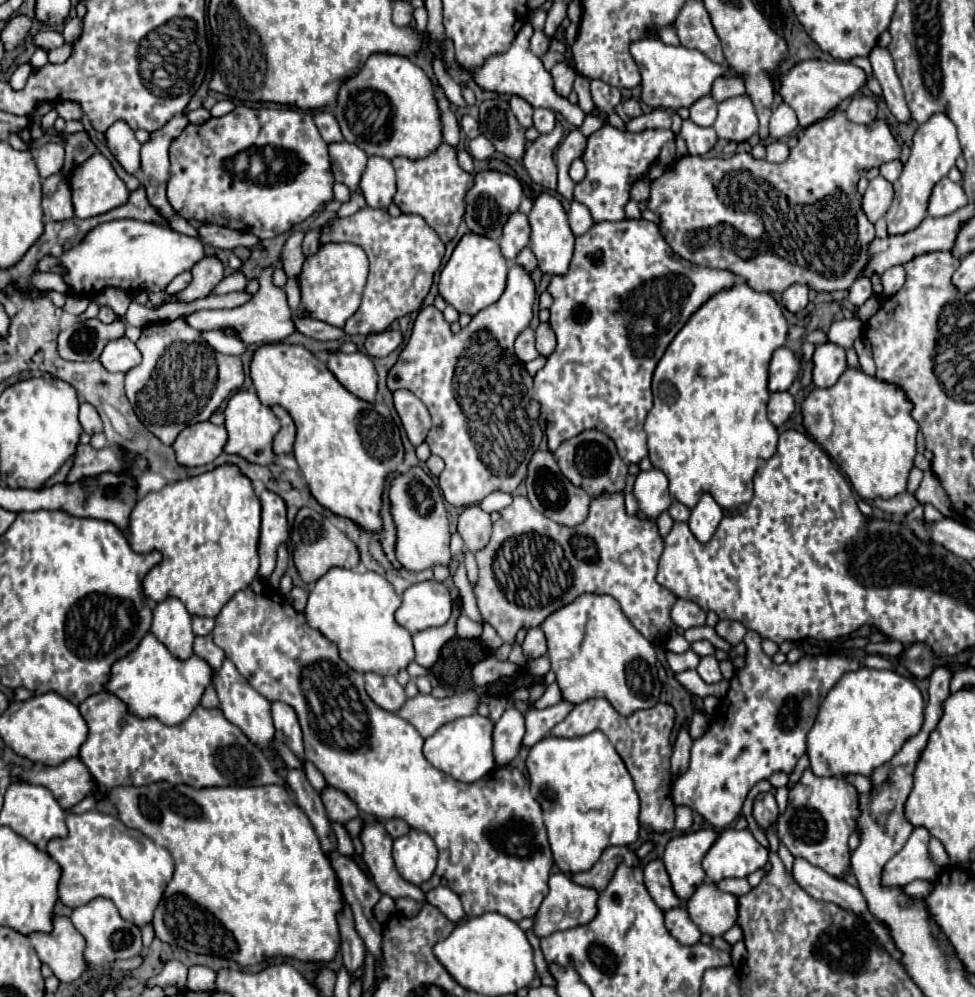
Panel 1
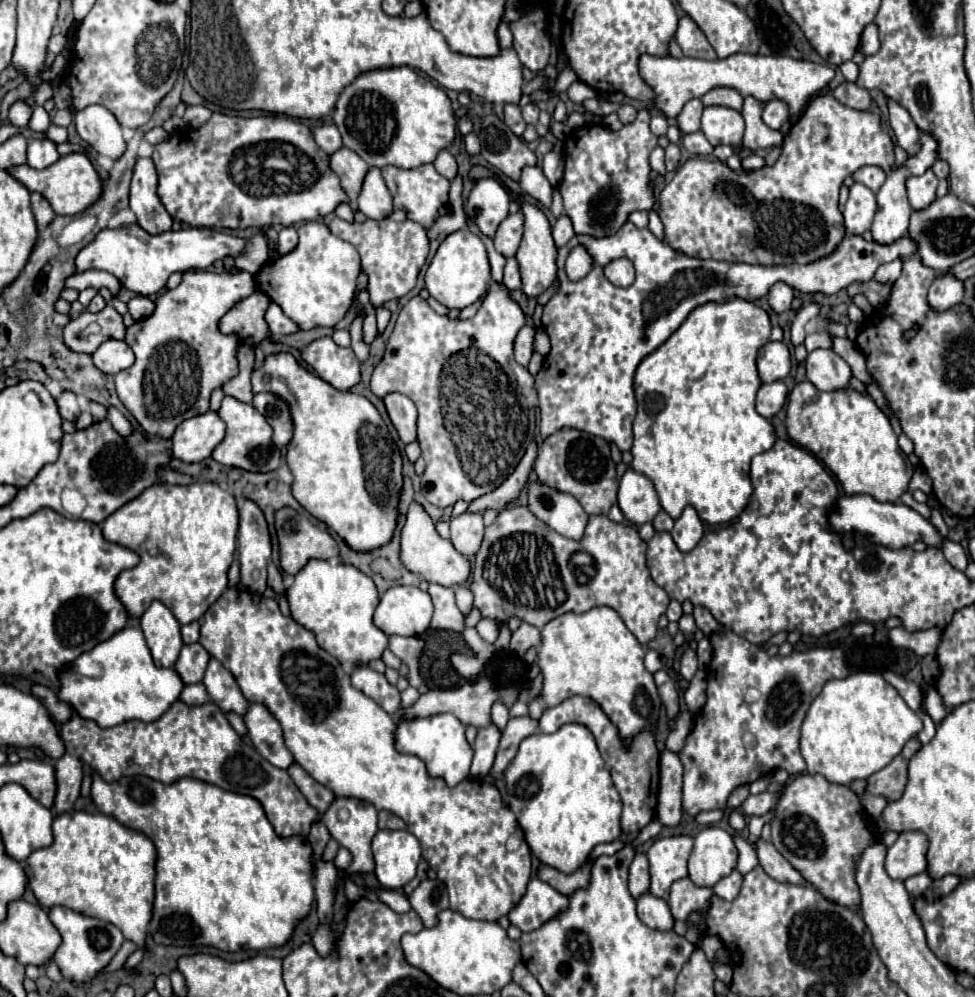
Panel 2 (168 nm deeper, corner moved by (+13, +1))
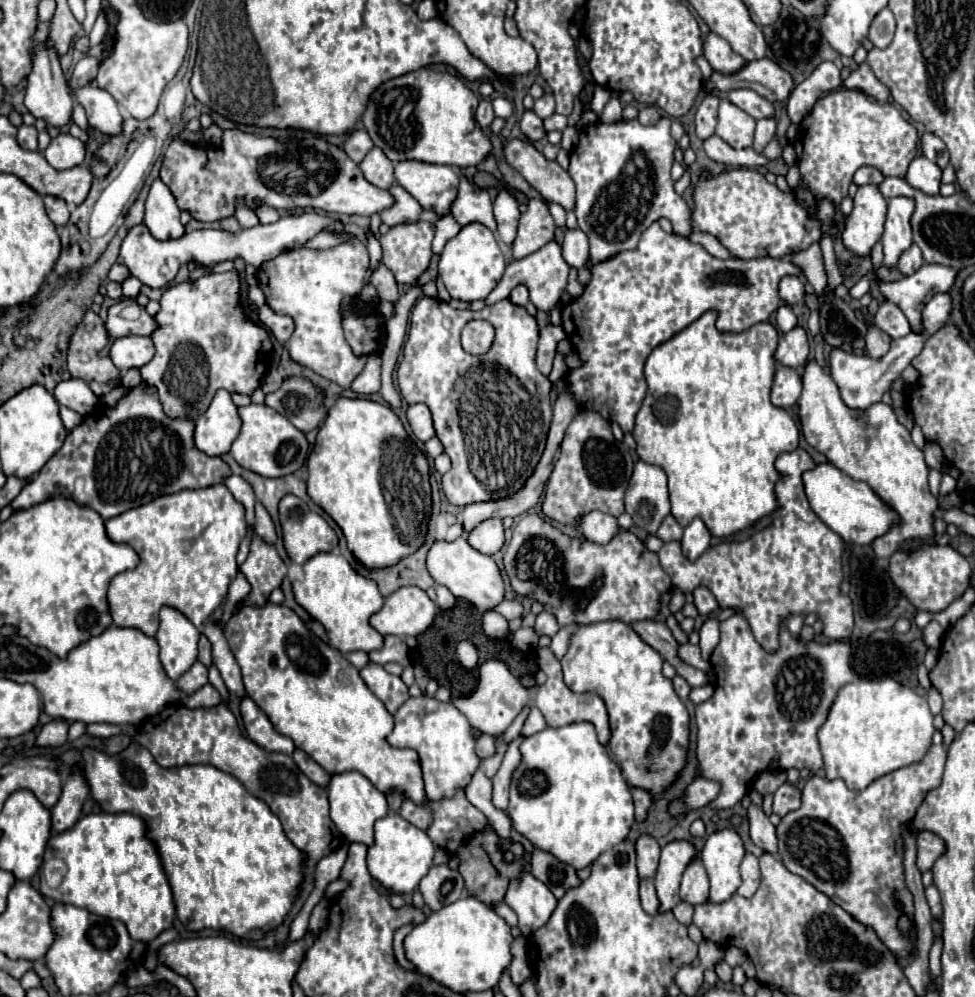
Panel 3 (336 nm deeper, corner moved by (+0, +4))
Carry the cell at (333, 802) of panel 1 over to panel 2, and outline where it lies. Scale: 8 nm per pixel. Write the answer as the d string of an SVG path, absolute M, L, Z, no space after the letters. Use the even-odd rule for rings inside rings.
M291 763L291 767L287 769L291 779L295 781L295 785L299 787L299 791L309 799L309 803L313 807L317 807L319 813L325 813L325 809L329 807L329 803L333 801L333 791L329 791L325 785L317 783L301 765L297 763Z

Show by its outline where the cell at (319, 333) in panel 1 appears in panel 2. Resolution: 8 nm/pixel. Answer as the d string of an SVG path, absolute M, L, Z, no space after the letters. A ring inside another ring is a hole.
M271 303L269 309L265 311L265 321L267 321L269 333L273 333L273 335L291 335L291 333L299 331L299 327L275 303Z

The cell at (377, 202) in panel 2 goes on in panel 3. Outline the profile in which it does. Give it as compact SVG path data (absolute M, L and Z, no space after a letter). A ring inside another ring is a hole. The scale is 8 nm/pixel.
M394 184L394 186L388 188L388 192L394 196L394 204L380 212L384 224L396 226L396 224L402 224L402 222L418 220L418 214L422 212L422 206L402 186Z

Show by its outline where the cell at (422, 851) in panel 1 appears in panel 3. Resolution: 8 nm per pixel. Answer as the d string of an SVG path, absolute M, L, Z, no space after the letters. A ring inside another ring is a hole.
M390 812L388 816L384 816L376 822L374 846L368 848L368 870L370 870L372 878L378 880L382 886L386 886L398 894L416 890L420 880L430 870L432 858L434 858L434 844L424 830L414 828L410 822L406 822L396 812Z

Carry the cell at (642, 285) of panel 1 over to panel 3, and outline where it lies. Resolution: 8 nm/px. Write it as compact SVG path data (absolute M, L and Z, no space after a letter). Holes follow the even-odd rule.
M654 222L646 232L642 232L638 248L626 250L610 256L610 260L596 262L588 266L592 276L584 286L584 292L562 306L562 328L568 336L570 346L582 360L582 366L568 370L564 376L566 392L572 394L580 410L594 410L604 420L620 424L628 434L634 430L638 408L646 398L646 380L644 380L644 362L648 354L668 342L674 334L690 326L706 310L718 310L718 330L722 332L740 332L750 328L756 322L770 318L774 308L780 304L778 282L788 276L802 276L802 268L796 266L790 258L754 258L740 260L728 258L720 260L706 252L700 244L690 244L678 234L666 234L658 222Z

